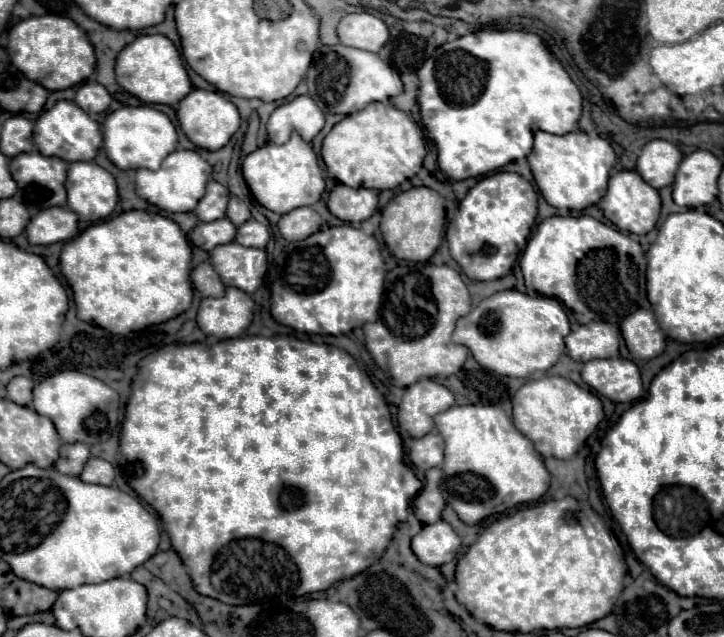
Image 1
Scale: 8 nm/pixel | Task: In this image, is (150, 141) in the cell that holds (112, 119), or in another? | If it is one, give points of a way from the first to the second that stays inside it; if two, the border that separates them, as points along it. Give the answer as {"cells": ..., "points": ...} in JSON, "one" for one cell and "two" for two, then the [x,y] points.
{"cells":"one","points":[[119,134]]}

